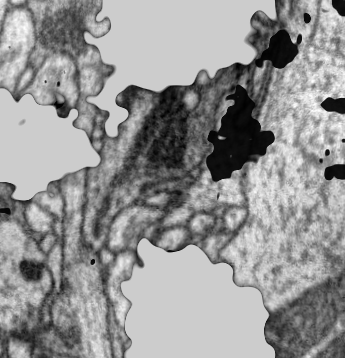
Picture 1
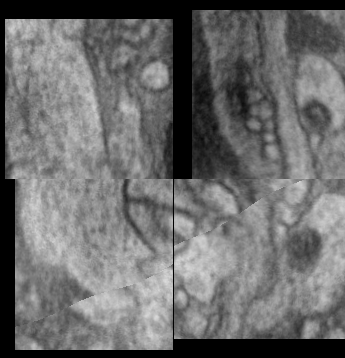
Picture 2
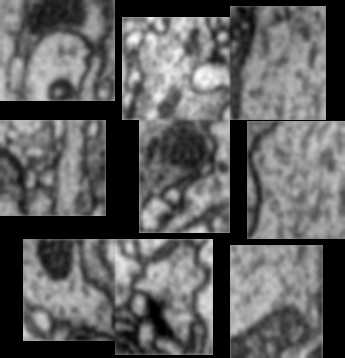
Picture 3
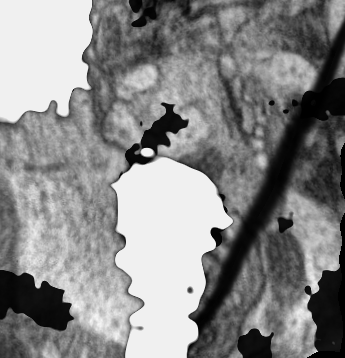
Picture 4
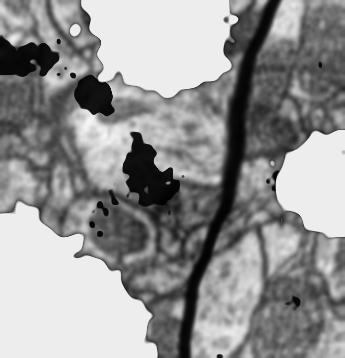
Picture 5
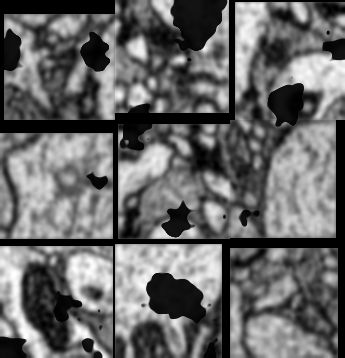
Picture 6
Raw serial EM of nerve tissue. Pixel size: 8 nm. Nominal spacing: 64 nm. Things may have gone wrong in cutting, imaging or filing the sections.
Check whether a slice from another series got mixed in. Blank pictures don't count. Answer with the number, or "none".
5

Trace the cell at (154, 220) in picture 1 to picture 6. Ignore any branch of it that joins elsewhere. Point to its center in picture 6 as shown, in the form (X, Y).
(139, 99)

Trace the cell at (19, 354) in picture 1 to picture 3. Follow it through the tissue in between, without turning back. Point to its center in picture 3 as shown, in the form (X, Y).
(41, 318)

